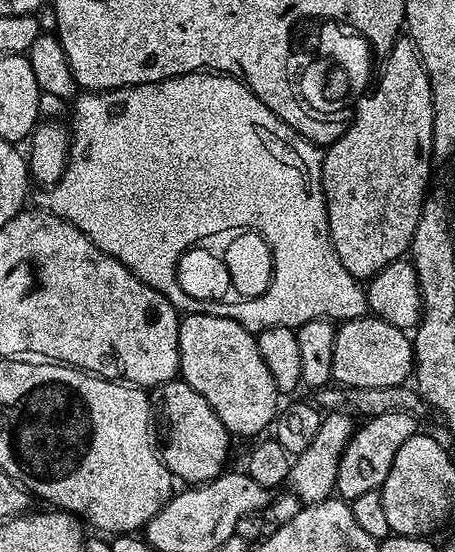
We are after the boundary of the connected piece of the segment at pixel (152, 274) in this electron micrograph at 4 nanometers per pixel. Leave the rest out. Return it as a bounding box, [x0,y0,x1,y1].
[42,70,368,334]

